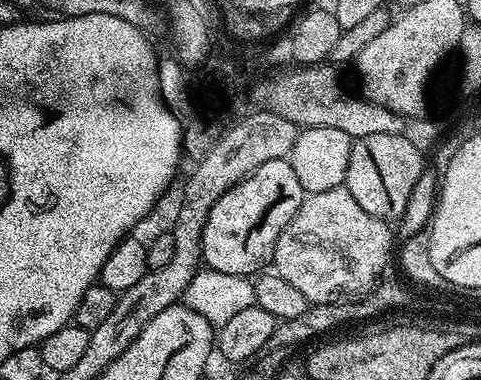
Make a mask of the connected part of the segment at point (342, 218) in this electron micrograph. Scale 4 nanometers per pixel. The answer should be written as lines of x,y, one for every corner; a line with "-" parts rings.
345,186
309,193
276,242
272,257
273,271
284,278
284,282
292,282
292,286
296,286
296,290
300,290
300,294
304,294
311,305
333,301
337,292
361,293
358,292
361,288
369,289
379,279
377,276
385,270
390,260
389,226
385,219
364,210

